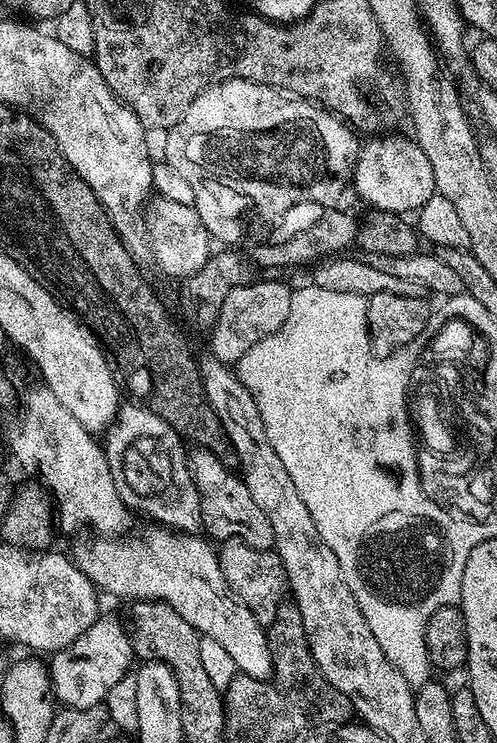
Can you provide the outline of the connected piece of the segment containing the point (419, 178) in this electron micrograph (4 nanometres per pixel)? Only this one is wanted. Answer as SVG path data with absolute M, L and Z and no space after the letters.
M380 138L369 139L372 141L361 147L360 155L356 157L356 167L352 170L351 187L356 187L357 194L369 204L369 209L393 214L419 213L420 207L430 197L437 195L430 158L422 154L415 139L376 139Z

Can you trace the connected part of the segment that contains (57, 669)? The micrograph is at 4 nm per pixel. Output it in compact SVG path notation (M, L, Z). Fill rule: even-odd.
M93 619L87 630L70 642L70 646L61 648L51 657L50 675L55 699L59 703L61 700L68 710L92 710L96 708L95 704L103 705L110 688L133 667L130 636L129 640L118 621Z

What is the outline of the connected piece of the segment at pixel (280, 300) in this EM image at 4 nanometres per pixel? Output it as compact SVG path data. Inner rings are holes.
M264 280L259 283L243 284L240 288L230 290L226 302L215 313L212 331L211 359L234 366L262 338L274 334L286 322L286 314L290 314L290 298L293 289L276 280Z

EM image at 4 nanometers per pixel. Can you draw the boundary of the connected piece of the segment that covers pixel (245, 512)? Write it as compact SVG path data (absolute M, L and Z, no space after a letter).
M200 450L197 453L194 483L201 495L200 522L203 531L208 531L207 535L216 542L237 540L246 546L254 546L254 550L271 549L274 545L274 530L270 530L266 514L258 510L258 502L250 498L250 490L244 485L243 479L235 471L227 472L225 465L211 452Z

